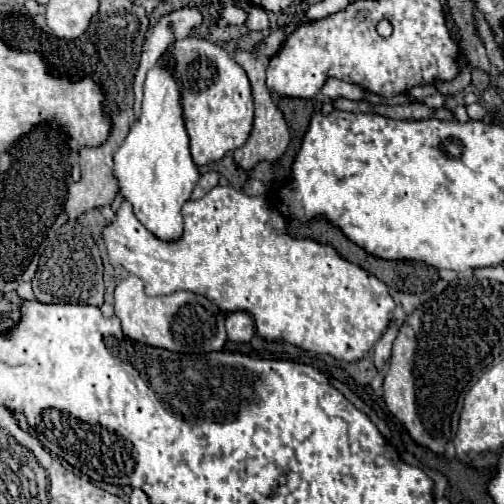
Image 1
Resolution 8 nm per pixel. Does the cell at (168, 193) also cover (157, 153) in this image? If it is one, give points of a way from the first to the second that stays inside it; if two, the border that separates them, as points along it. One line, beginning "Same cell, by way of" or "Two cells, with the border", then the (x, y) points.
Same cell, by way of (164, 155)

